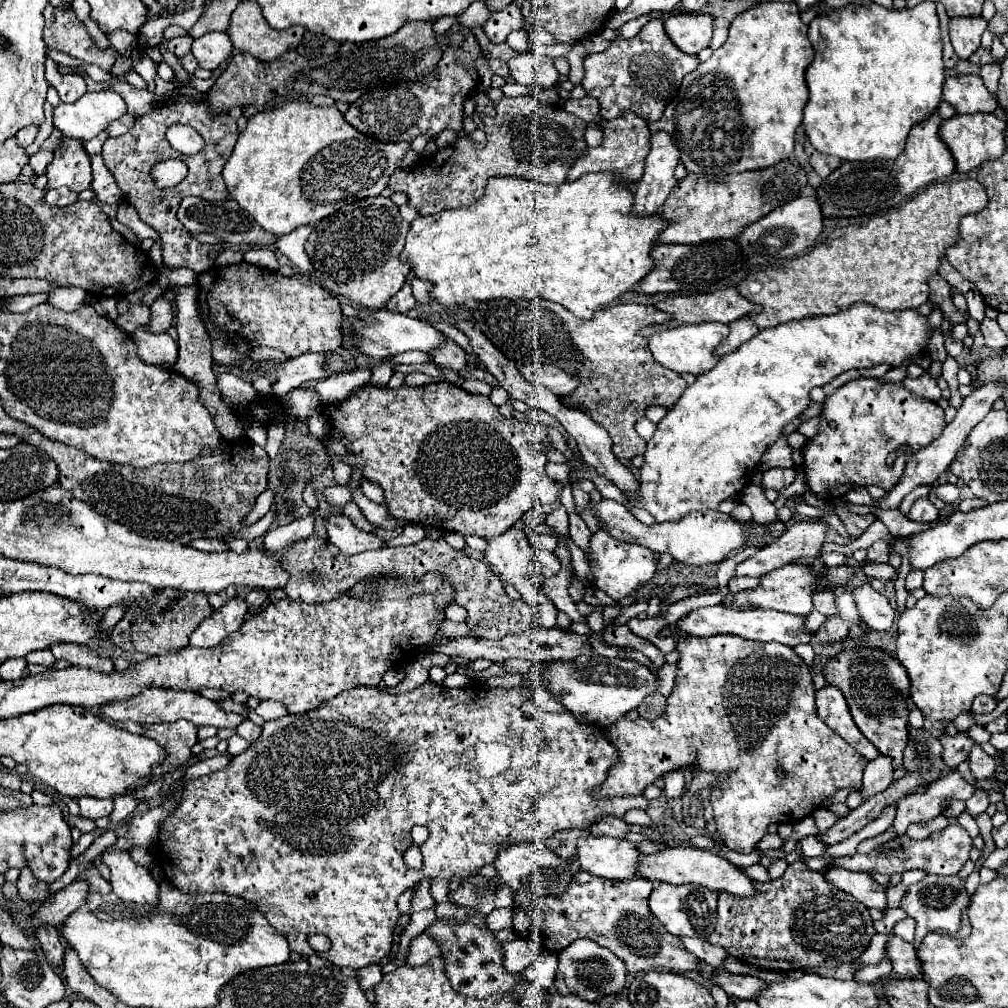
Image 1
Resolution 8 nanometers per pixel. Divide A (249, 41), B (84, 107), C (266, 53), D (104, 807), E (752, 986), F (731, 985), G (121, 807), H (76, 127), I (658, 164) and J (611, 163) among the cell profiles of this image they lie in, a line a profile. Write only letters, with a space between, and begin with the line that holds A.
A C
B H
D
E F
G
I
J

